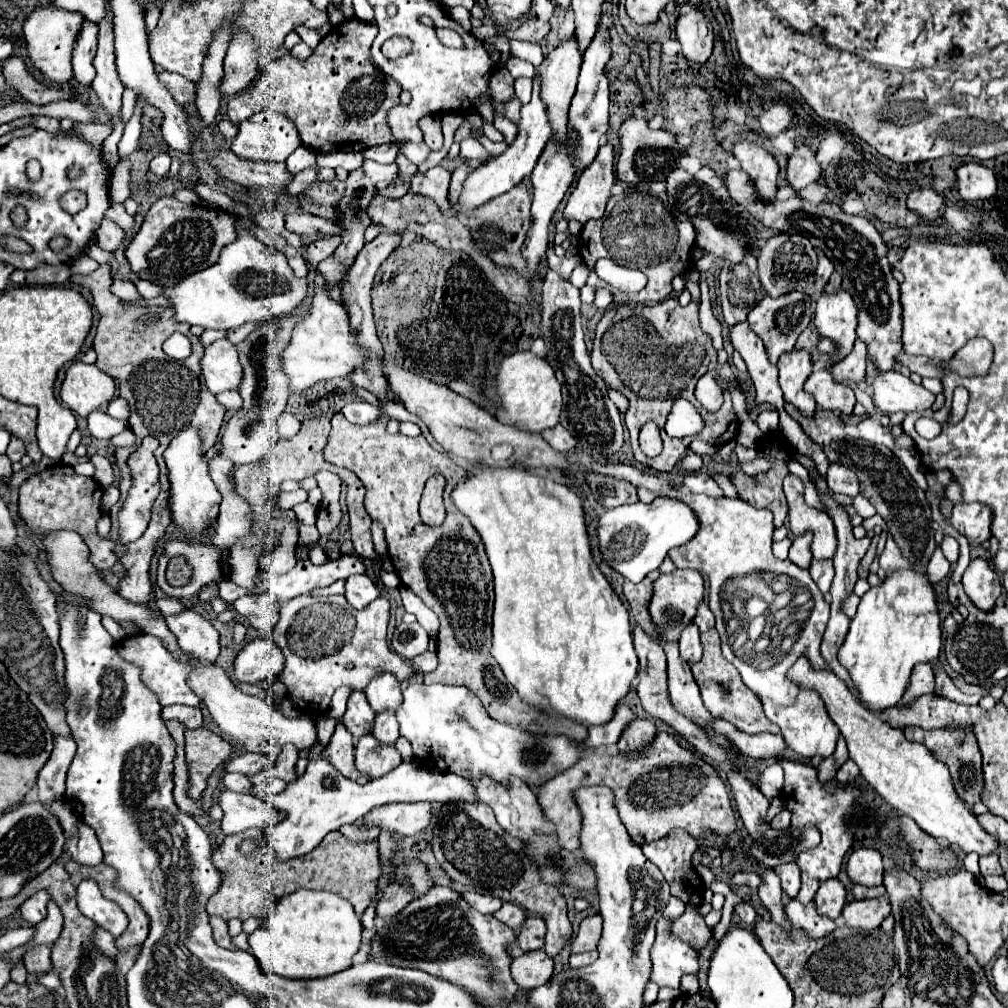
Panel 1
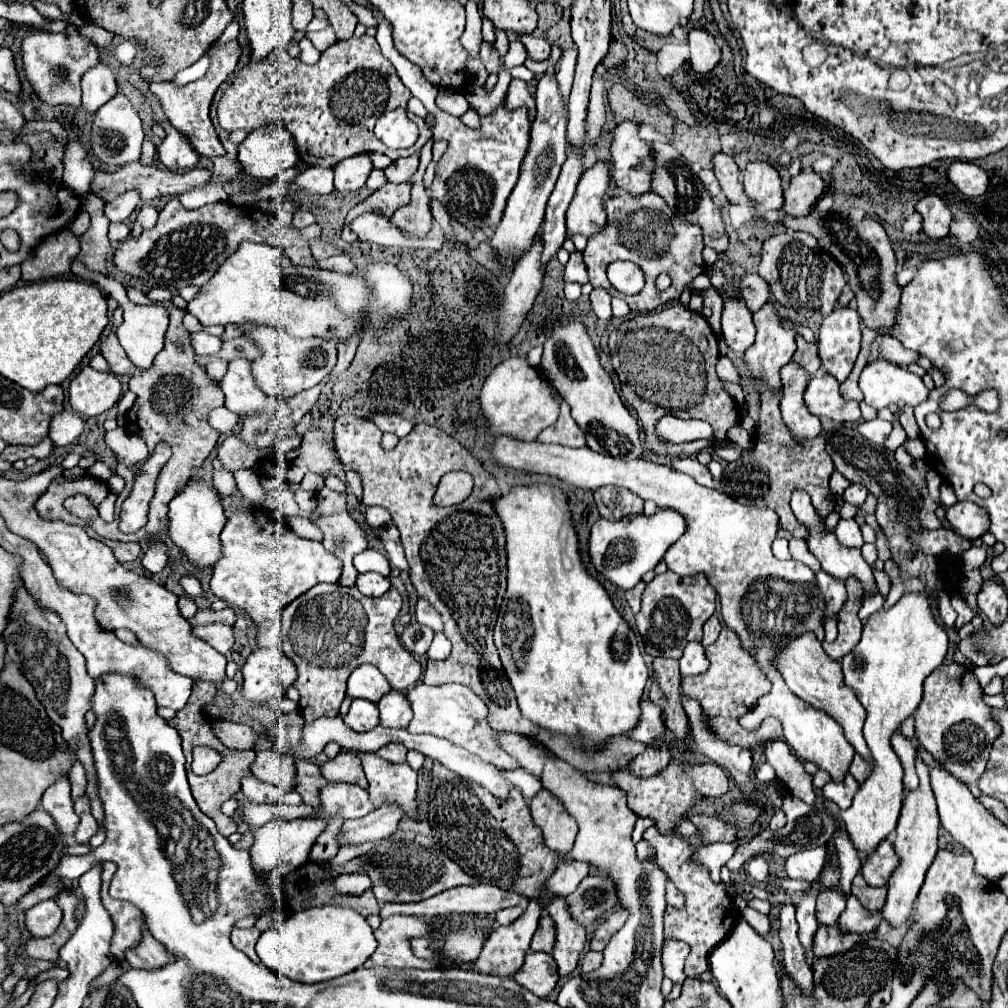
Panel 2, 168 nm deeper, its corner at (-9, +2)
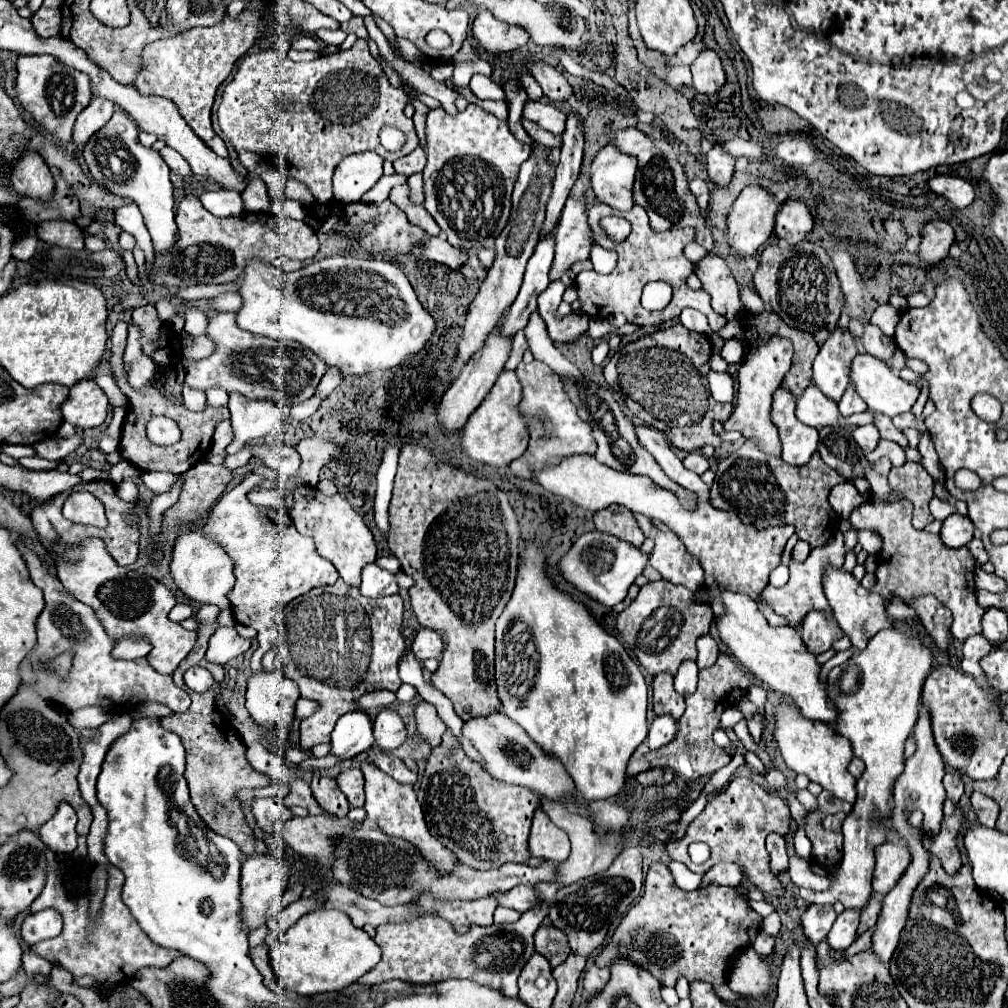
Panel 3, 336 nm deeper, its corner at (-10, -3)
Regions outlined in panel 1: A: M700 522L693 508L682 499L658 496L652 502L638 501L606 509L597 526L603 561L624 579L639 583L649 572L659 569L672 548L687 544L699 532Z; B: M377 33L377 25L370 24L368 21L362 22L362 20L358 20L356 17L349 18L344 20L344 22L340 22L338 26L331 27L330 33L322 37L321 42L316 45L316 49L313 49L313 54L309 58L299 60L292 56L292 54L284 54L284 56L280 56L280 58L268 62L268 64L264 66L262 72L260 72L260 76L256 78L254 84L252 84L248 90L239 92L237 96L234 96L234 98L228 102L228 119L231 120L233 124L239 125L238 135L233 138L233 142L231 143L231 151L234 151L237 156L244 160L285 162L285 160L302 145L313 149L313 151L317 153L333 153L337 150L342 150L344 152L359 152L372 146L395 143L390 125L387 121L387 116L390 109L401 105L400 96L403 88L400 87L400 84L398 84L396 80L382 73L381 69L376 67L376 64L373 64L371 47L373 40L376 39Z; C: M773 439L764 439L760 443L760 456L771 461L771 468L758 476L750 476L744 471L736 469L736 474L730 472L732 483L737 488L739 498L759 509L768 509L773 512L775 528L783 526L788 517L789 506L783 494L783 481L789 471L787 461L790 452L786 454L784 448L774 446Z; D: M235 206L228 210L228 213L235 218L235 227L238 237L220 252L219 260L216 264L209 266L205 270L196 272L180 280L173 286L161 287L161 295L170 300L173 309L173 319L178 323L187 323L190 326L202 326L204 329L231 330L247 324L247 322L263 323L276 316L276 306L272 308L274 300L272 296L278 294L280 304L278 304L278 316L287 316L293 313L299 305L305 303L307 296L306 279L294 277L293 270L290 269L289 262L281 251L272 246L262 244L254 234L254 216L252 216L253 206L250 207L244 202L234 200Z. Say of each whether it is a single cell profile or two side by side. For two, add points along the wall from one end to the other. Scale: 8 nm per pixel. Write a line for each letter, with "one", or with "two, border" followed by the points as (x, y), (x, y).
A: one
B: two, border (238, 124), (243, 119), (263, 109), (279, 111), (293, 122), (302, 144)
C: one
D: one

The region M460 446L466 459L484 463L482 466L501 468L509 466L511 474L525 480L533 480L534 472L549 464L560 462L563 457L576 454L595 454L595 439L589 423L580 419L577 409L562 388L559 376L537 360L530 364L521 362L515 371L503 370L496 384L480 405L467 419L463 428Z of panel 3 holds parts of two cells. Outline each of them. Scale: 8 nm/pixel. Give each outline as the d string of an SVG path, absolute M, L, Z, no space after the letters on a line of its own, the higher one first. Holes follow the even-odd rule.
M537 360L530 364L519 363L515 372L523 389L519 409L529 426L529 445L524 454L514 462L510 462L511 474L525 480L533 480L536 470L560 462L563 457L595 454L596 444L591 434L591 426L580 419L575 405L562 388L559 376L550 367Z
M503 370L496 384L464 425L460 446L468 461L474 459L484 463L484 467L501 468L509 466L510 462L525 453L529 445L529 426L519 409L522 396L523 389L516 372Z

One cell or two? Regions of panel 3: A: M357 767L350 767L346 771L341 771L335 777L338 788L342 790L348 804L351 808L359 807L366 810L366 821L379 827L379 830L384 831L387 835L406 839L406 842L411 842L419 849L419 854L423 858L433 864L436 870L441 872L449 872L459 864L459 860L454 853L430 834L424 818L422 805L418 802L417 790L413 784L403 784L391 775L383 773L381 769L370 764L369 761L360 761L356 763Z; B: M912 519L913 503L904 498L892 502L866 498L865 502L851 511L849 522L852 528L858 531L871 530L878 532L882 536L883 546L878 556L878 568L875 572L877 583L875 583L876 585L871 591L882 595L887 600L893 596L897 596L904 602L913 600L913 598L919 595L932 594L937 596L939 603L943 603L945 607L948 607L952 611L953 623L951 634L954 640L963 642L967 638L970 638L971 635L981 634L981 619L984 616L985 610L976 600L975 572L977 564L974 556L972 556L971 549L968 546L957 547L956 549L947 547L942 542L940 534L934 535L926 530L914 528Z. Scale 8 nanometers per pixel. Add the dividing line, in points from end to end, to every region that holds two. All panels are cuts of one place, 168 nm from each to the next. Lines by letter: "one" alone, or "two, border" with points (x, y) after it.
A: two, border (356, 767), (361, 772), (364, 780), (363, 807)
B: one

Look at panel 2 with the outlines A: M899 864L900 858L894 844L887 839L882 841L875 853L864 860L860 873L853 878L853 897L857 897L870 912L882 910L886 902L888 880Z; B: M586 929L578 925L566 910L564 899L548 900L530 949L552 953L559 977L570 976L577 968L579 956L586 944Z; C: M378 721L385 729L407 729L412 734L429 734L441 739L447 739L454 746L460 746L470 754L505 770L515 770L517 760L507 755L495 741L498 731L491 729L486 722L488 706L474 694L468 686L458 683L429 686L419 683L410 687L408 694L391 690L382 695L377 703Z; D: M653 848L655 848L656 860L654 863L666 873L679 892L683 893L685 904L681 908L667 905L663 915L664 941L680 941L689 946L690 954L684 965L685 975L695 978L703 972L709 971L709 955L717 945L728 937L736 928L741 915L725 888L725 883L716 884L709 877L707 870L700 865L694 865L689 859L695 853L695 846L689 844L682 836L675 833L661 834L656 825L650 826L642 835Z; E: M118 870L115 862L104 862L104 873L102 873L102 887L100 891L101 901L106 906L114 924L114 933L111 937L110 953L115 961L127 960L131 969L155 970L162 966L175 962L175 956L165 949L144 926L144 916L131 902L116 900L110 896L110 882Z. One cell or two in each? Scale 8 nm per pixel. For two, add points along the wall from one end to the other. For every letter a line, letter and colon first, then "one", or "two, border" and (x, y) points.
A: two, border (860, 873), (870, 885), (886, 886)
B: two, border (543, 914), (547, 914), (555, 925), (555, 944), (552, 952)
C: two, border (406, 695), (411, 711), (411, 719), (406, 728)
D: one
E: two, border (143, 925), (141, 927), (142, 938), (139, 944), (130, 948), (124, 954), (124, 959)

